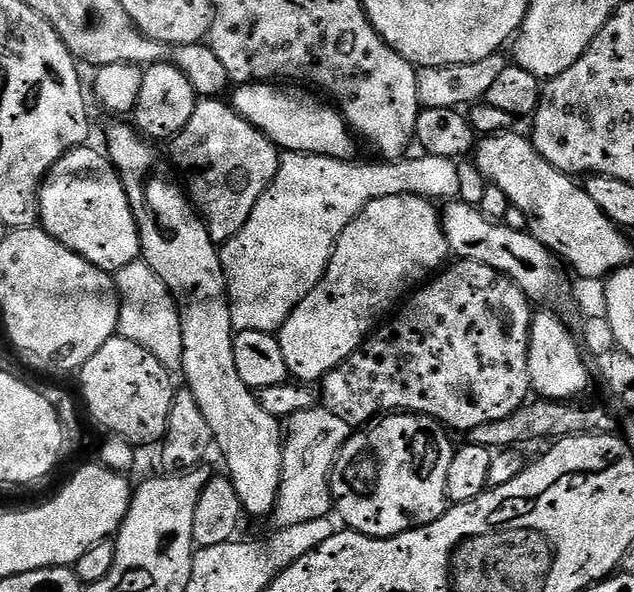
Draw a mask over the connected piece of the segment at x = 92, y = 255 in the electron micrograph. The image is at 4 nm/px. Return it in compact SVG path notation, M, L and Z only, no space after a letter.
M91 145L75 147L65 152L52 165L39 193L39 218L43 230L48 231L57 241L61 241L61 245L73 249L73 253L97 265L97 269L114 273L140 258L139 229L133 217L133 209L129 205L129 197L119 179L119 172L115 170L115 164L109 161L102 150L99 151L94 151Z

